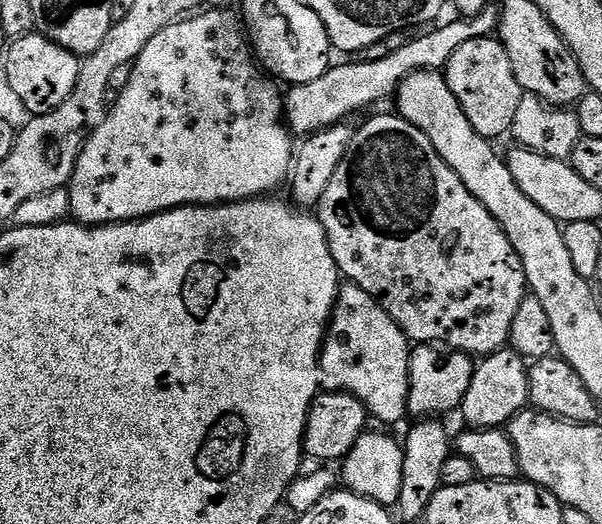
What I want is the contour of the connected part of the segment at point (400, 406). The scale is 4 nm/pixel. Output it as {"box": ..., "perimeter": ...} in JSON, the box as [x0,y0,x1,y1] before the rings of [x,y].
{"box":[320,284,411,423],"perimeter":[[[341,284],[320,354],[321,386],[327,392],[354,394],[375,420],[398,423],[409,414],[411,350],[406,334],[373,297],[362,287]]]}

